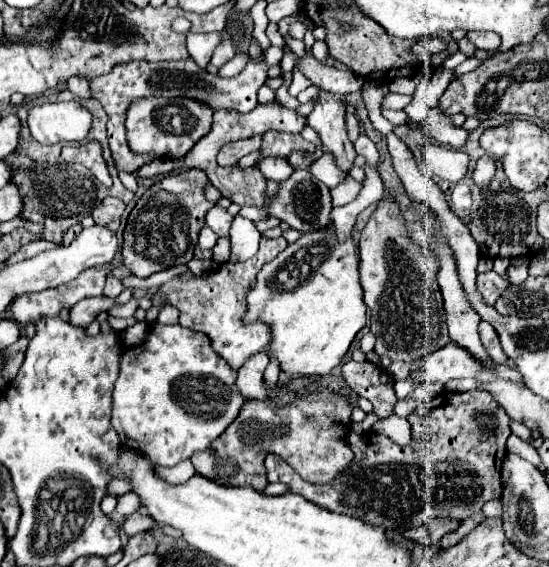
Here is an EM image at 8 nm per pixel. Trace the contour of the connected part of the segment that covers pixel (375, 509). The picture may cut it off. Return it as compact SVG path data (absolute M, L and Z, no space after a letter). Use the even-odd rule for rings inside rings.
M468 390L468 392L450 392L450 416L446 418L446 422L442 422L440 414L442 414L442 404L440 404L440 394L426 402L420 404L416 408L416 412L412 412L408 416L408 422L412 426L412 442L408 446L398 446L396 442L392 442L388 436L376 434L374 438L370 434L356 434L350 432L346 436L354 456L354 466L350 464L346 470L342 470L332 482L328 484L310 484L304 482L294 470L290 470L288 464L284 464L278 456L268 456L266 458L266 470L268 470L268 482L284 482L290 486L292 492L306 496L306 500L338 512L338 514L346 514L346 516L354 516L360 518L364 522L368 522L370 526L384 526L386 530L394 530L400 528L400 532L410 530L410 528L418 528L420 524L428 522L430 518L456 518L456 520L466 520L472 514L480 512L482 506L488 500L500 498L502 496L502 484L500 484L500 472L496 470L496 454L498 454L498 446L496 446L496 436L490 434L482 434L480 428L476 426L474 420L474 412L484 408L494 412L496 416L506 416L506 412L494 402L494 398L484 392L484 390Z

